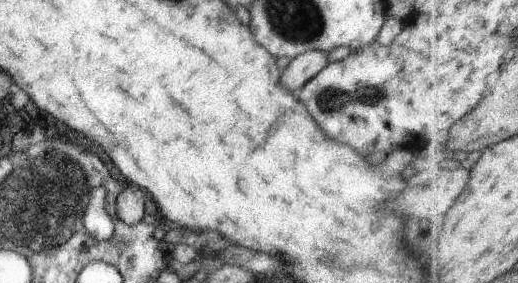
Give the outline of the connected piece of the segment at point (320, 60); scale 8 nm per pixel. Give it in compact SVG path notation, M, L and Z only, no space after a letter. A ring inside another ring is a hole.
M308 50L292 58L281 70L280 83L282 87L296 93L304 83L316 75L328 63L328 52Z

